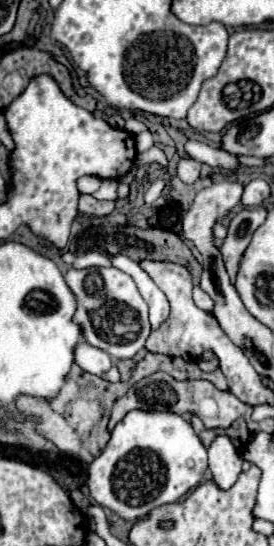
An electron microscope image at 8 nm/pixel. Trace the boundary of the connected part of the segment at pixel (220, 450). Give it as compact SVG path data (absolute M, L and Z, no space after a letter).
M219 436L213 440L209 448L209 470L217 488L229 490L241 474L243 462L245 460L241 452L231 444L227 436Z

